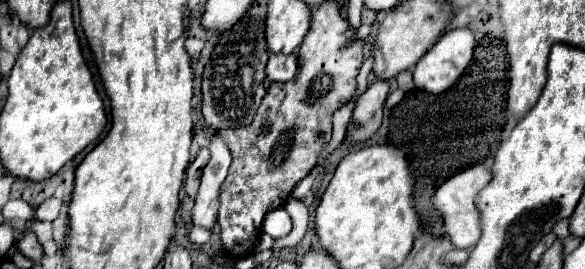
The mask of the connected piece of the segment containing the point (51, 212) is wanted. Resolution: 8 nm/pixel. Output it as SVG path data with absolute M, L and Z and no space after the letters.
M47 198L39 208L37 208L37 214L35 214L35 220L47 220L47 222L53 222L59 214L63 206L63 200L61 198Z

